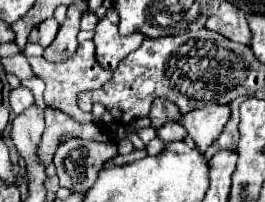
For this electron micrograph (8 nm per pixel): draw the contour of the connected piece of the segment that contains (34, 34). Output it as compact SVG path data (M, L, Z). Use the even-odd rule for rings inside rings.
M45 19L43 23L39 23L39 27L31 31L29 43L39 43L41 47L47 47L53 43L57 31L59 31L59 23L55 19Z

